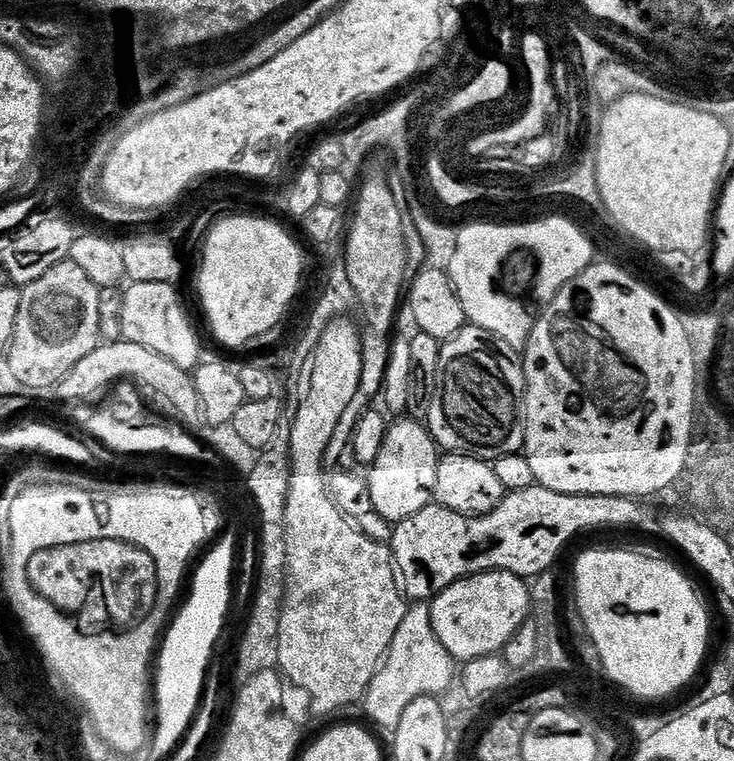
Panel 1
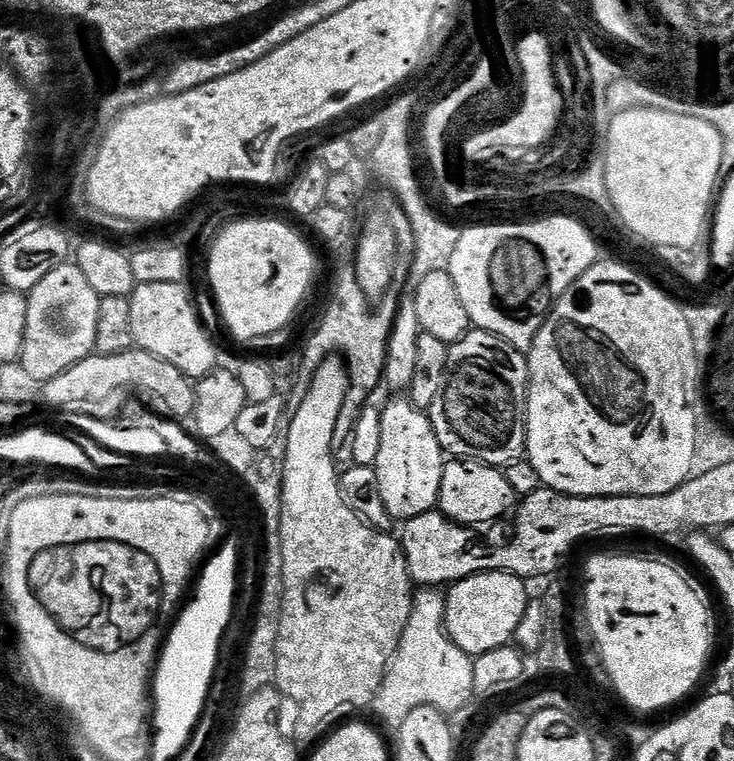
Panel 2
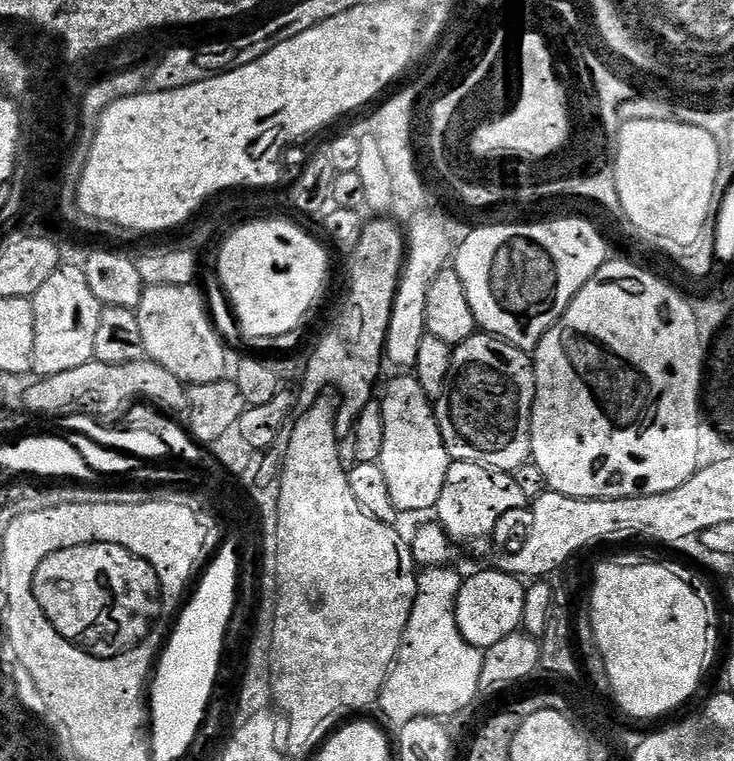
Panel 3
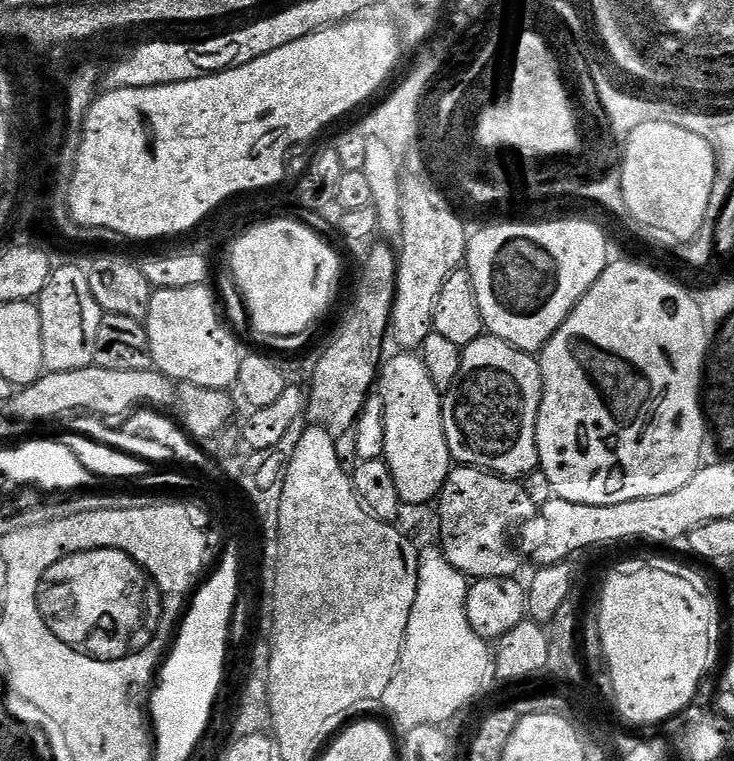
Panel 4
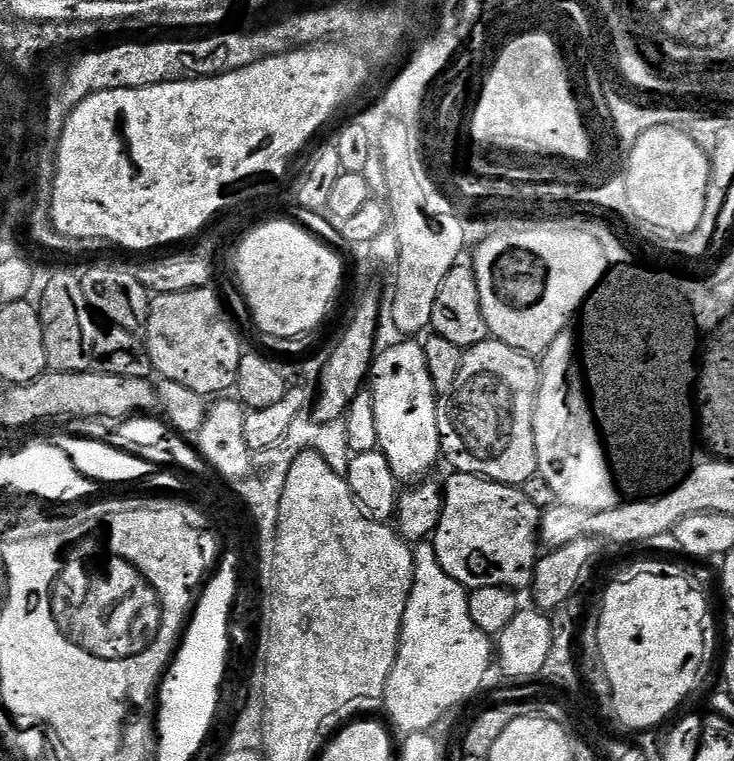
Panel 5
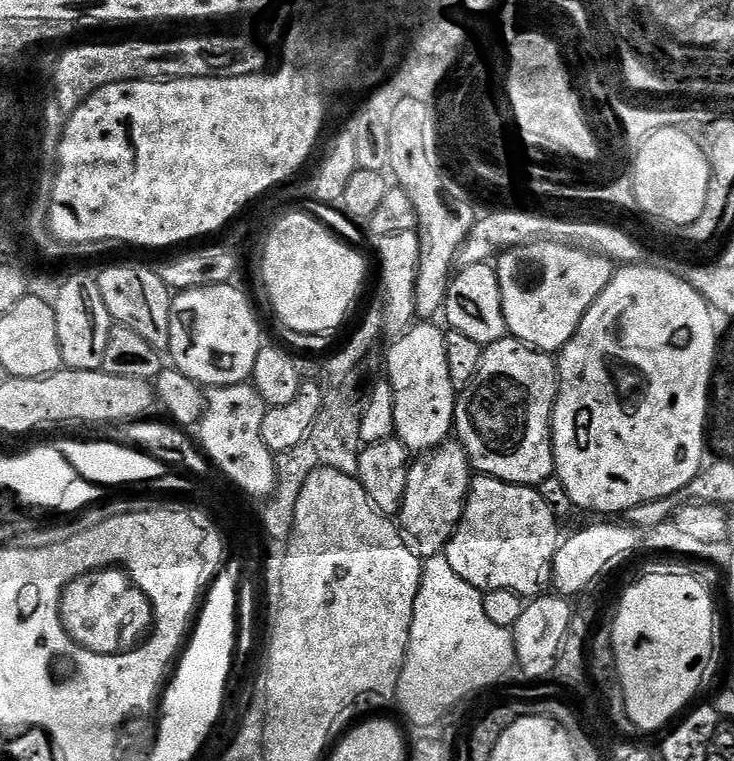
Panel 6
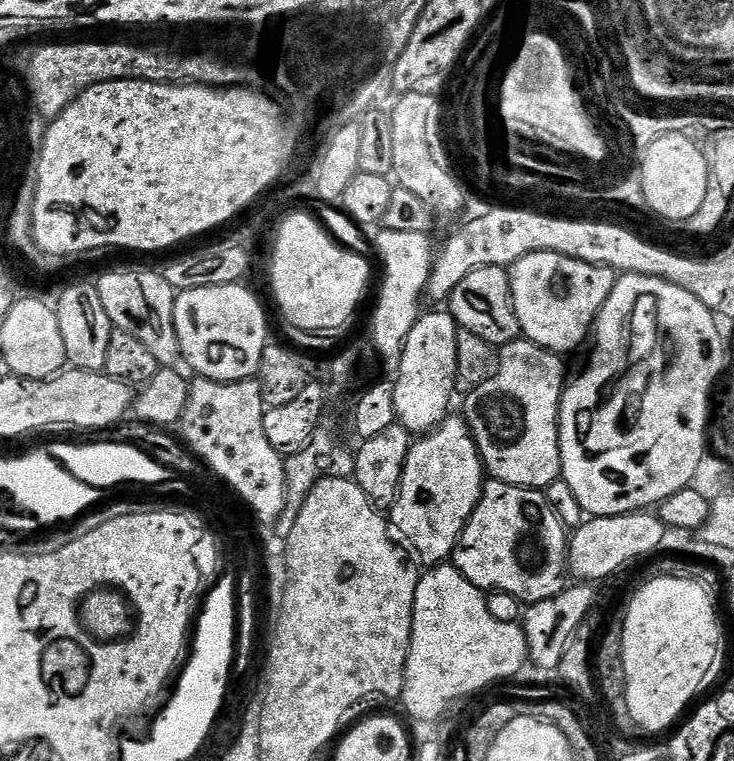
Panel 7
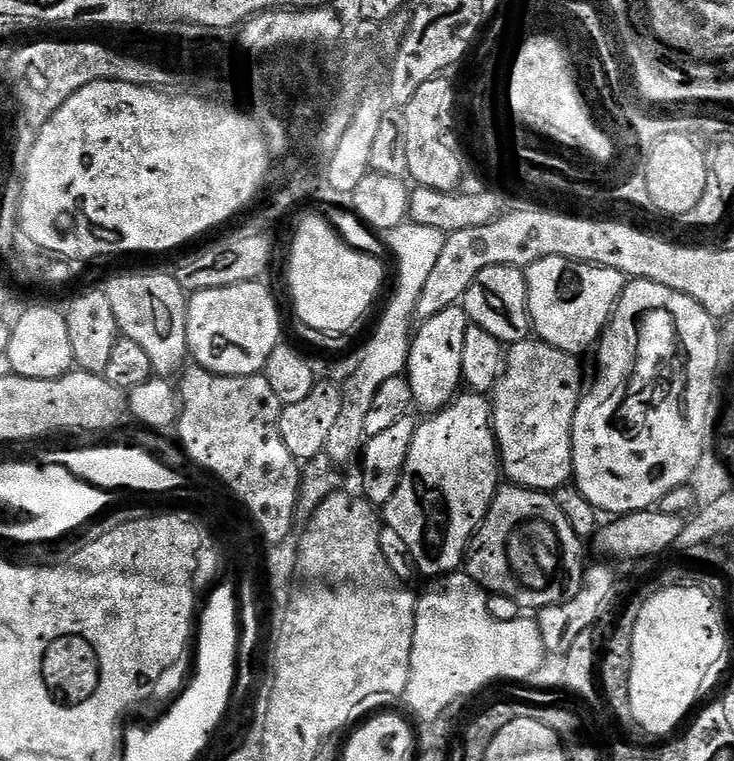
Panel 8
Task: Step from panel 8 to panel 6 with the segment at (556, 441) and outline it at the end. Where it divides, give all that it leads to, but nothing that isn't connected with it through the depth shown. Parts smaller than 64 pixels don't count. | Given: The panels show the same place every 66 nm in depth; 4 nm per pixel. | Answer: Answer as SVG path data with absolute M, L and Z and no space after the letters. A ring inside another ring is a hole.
M509 334L504 339L487 345L480 359L480 369L476 371L476 376L459 393L456 405L456 418L454 421L454 432L459 443L463 444L464 451L471 457L470 463L479 475L493 476L499 480L505 480L511 484L527 484L529 486L539 486L543 480L553 479L556 467L552 457L552 408L556 405L556 393L558 391L558 364L547 352L539 352L530 344L524 344L515 336Z

